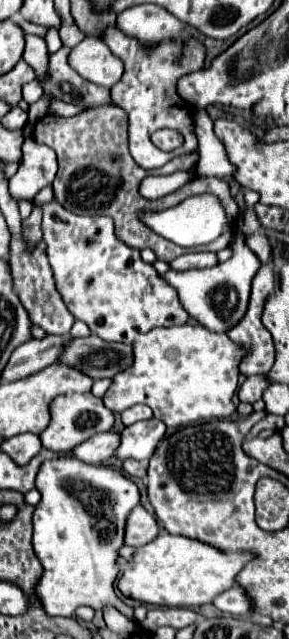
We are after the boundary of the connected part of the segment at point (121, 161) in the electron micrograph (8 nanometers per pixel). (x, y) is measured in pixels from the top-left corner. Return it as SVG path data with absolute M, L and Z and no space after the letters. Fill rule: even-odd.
M99 106L93 110L79 112L71 118L61 118L61 116L45 116L35 124L33 138L39 144L47 144L57 152L59 160L59 172L53 182L55 198L67 206L75 214L103 214L111 216L115 220L115 232L117 236L141 250L141 248L151 248L159 260L171 262L177 256L189 252L189 248L175 246L173 242L165 240L163 236L155 234L149 226L141 222L143 212L161 212L165 208L171 208L179 202L185 200L185 196L190 197L205 192L213 193L223 202L223 208L227 210L229 224L235 224L239 216L239 206L229 194L229 184L225 180L216 177L196 177L187 183L187 194L183 192L183 198L161 198L161 200L145 200L139 194L139 184L145 176L161 176L161 174L171 174L175 170L193 170L195 168L195 154L185 154L163 168L157 170L143 170L129 154L129 144L127 144L127 114L119 106Z

